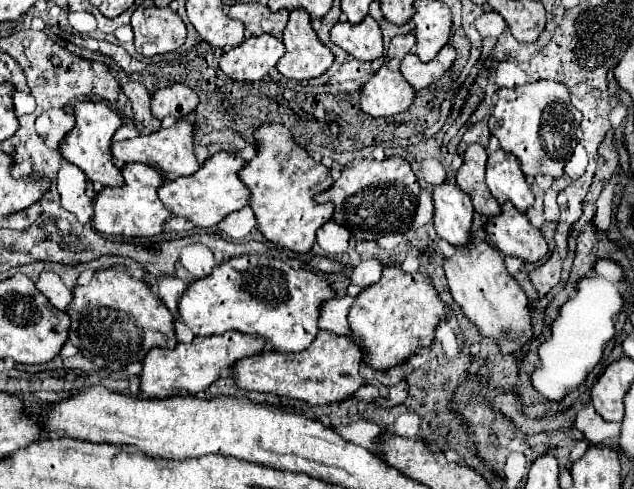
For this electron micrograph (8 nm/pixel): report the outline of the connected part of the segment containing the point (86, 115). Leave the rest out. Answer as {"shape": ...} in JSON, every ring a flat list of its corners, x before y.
{"shape":[[99,101,77,103,75,105,75,127,63,137,59,151,63,159,77,165,87,175,89,181,119,187,123,185,123,177,119,175,121,171,113,165,113,155,111,155,111,137,119,127,121,127,121,117,113,109,109,109,105,103,99,103]]}

